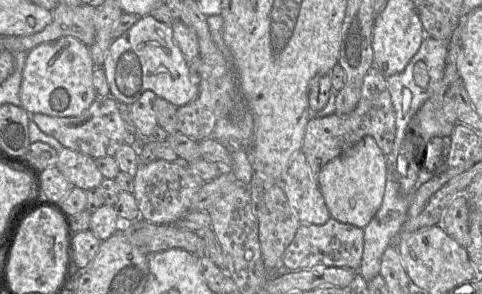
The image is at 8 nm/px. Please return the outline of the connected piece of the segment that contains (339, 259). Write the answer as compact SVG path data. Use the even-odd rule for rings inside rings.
M332 217L323 225L300 224L290 245L282 256L282 264L290 271L318 266L349 268L358 271L363 254L364 230L341 223Z

